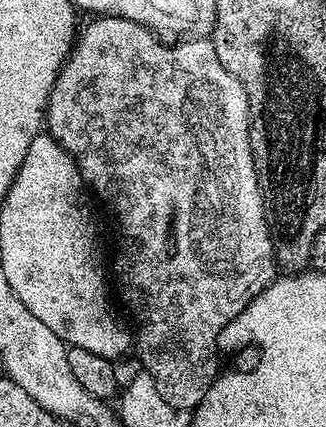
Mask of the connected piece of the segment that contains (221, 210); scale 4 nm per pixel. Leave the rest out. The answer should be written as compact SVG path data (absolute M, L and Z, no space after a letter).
M95 16L90 19L92 22L87 27L80 29L77 34L77 41L71 47L70 55L66 62L63 63L63 69L60 70L57 80L51 89L51 95L47 101L47 109L45 111L45 130L51 137L57 140L57 144L61 144L61 148L65 148L65 152L69 152L69 156L79 165L79 171L83 177L84 183L89 187L90 193L95 194L115 213L115 218L119 221L119 242L121 250L115 254L115 278L113 274L113 282L119 285L119 294L127 301L127 306L131 309L131 314L135 317L135 322L139 327L133 330L133 350L139 353L139 362L144 371L153 376L153 380L157 384L157 392L161 392L161 396L165 396L165 401L173 404L173 408L178 410L194 411L199 405L200 400L205 396L205 392L211 387L217 375L220 373L221 367L215 359L215 350L219 346L219 333L226 328L233 319L240 314L247 305L261 293L266 286L273 281L277 274L277 263L274 253L269 252L269 231L267 228L267 214L263 210L263 193L259 187L257 180L257 172L253 164L253 152L249 148L249 104L245 96L245 88L241 88L241 80L237 80L237 76L233 76L233 72L229 72L229 68L225 68L225 64L221 64L221 60L217 60L217 48L213 48L210 37L195 36L190 40L179 40L174 44L168 44L166 41L155 37L151 31L146 30L141 24L137 24L133 20L125 20L124 18L112 18L110 16Z

